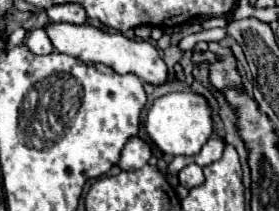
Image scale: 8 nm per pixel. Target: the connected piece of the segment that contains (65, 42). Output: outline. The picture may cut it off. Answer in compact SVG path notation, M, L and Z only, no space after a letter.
M47 23L43 27L47 31L47 37L51 39L53 47L59 53L77 57L81 61L91 61L91 63L103 63L115 69L117 73L135 73L147 83L163 83L167 79L167 67L161 61L157 49L149 45L147 41L141 39L127 39L123 33L107 31L101 27L93 27L89 23L83 25L67 25L67 23Z

